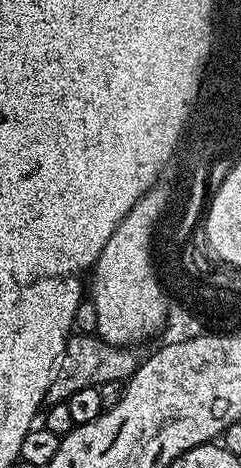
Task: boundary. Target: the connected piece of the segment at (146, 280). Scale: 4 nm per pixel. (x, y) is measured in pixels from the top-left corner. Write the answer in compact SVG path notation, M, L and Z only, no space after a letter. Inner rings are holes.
M145 192L144 197L124 215L122 222L118 222L91 269L90 299L96 311L95 331L108 344L129 346L139 339L146 322L158 318L162 310L161 291L157 291L152 279L147 254L149 225L152 225L157 209L158 194Z

